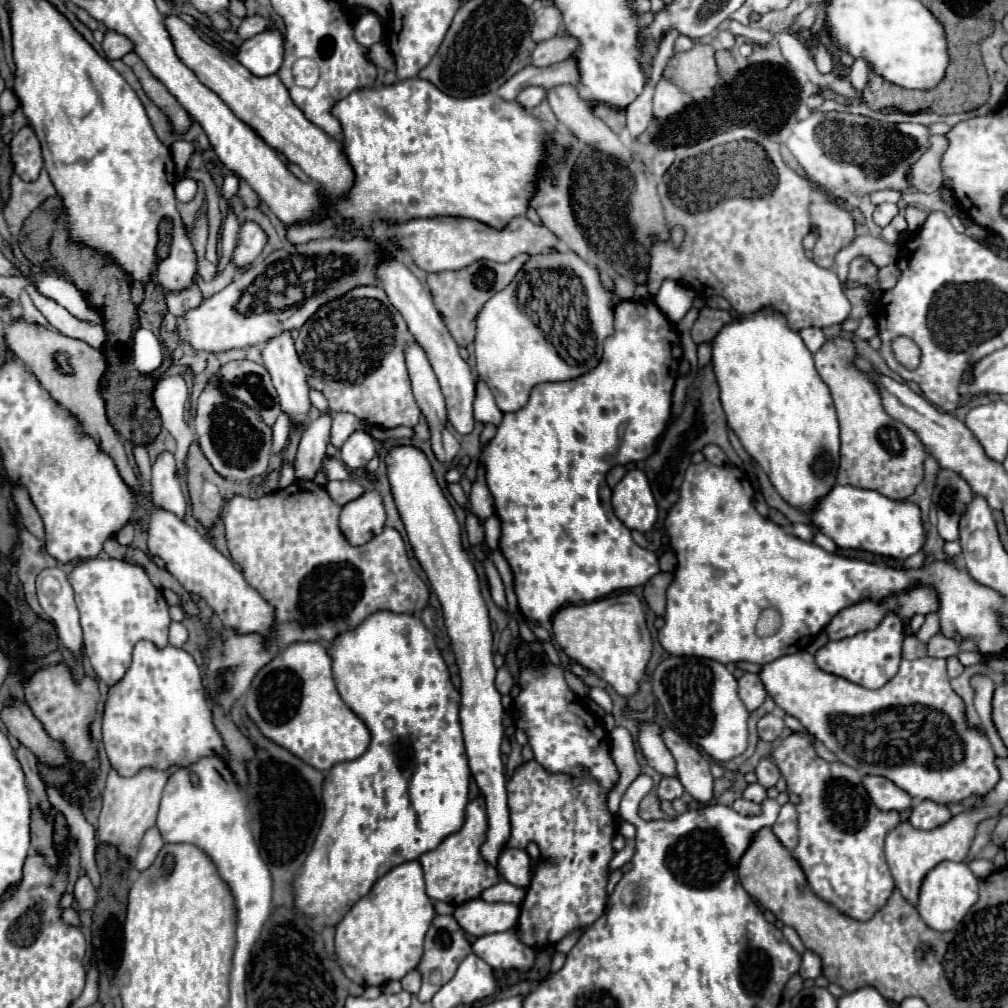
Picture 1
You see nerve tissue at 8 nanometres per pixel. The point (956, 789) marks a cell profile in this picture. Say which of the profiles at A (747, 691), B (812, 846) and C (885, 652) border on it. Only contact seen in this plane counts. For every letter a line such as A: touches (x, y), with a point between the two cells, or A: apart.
A: touches (762, 684)
B: touches (851, 767)
C: touches (851, 680)

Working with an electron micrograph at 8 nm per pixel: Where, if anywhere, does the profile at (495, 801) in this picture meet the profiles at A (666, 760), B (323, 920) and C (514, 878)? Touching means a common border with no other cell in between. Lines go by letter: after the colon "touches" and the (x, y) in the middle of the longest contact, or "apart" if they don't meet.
A: apart
B: touches (462, 734)
C: touches (498, 855)

